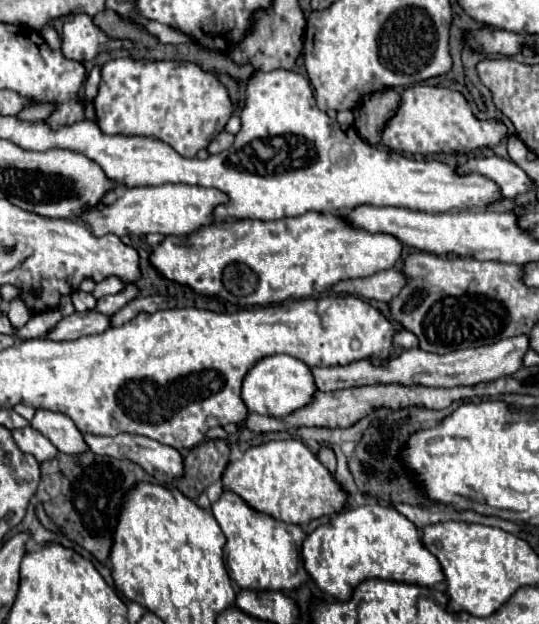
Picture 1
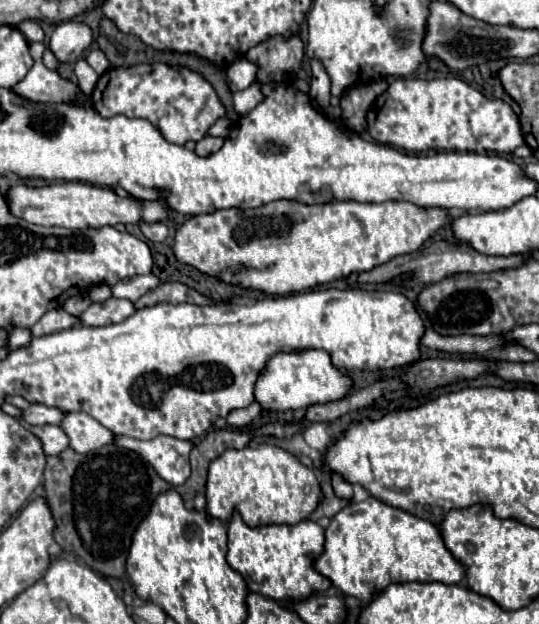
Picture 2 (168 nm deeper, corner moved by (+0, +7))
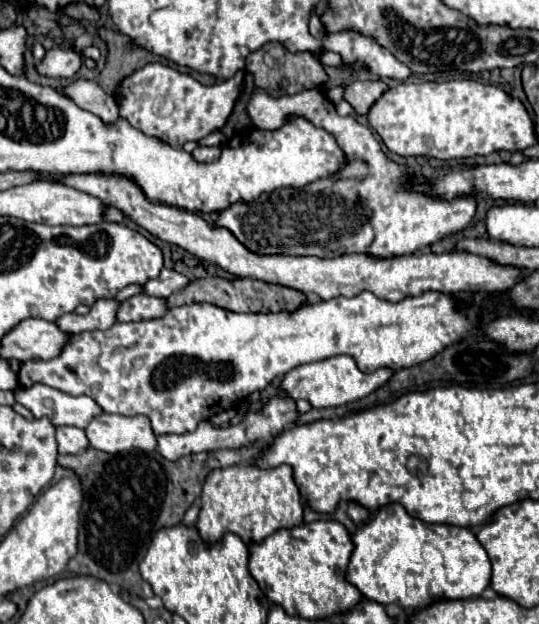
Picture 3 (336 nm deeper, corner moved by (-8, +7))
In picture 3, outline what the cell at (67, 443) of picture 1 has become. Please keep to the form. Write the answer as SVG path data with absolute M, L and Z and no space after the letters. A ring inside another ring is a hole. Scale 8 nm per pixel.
M99 414L85 428L89 446L101 452L129 452L129 450L153 450L155 434L145 416L117 416Z

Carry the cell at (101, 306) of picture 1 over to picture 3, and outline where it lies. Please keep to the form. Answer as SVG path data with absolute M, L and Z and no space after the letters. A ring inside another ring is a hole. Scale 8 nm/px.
M163 268L155 280L147 280L147 284L143 284L143 292L149 296L167 298L171 292L179 292L179 288L185 288L187 284L189 284L189 278L177 274L175 270Z

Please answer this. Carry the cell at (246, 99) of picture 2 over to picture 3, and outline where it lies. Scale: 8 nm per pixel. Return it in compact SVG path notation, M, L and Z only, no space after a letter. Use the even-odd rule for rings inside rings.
M313 86L309 90L287 94L273 98L265 90L257 88L253 90L247 112L257 128L279 128L283 124L285 116L299 114L307 116L315 126L325 128L331 132L343 152L347 154L349 164L325 180L315 180L307 184L301 190L277 190L277 194L271 194L267 198L261 198L253 204L233 204L227 210L219 214L215 220L217 228L229 228L231 234L251 252L255 254L289 254L289 256L319 256L319 258L335 258L341 254L367 254L373 258L395 258L405 254L423 252L431 244L439 242L447 234L455 234L463 230L475 216L475 198L463 196L453 202L445 200L433 200L419 192L411 192L407 188L407 176L401 172L401 168L387 160L381 152L379 141L371 134L371 130L363 124L359 124L353 116L339 116L335 110L335 104L325 96L321 86Z

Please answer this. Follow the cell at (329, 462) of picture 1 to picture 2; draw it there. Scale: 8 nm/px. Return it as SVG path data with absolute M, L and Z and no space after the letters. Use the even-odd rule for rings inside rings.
M333 474L331 476L331 484L333 484L333 490L335 490L337 498L343 498L343 500L351 500L353 498L353 486L343 476Z

